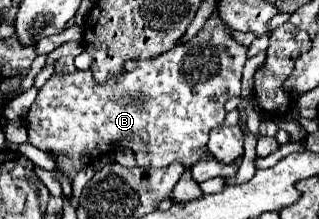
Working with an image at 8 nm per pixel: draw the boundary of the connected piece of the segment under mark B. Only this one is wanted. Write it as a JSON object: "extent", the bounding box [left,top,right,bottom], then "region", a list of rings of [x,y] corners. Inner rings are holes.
{"extent":[25,26,247,196],"region":[[[203,26],[193,40],[173,46],[173,50],[161,54],[161,58],[129,60],[125,64],[125,74],[103,86],[93,82],[91,70],[55,72],[39,90],[35,104],[25,116],[29,144],[47,152],[55,160],[57,168],[53,170],[53,176],[61,184],[65,196],[71,196],[71,180],[87,166],[87,160],[113,152],[113,148],[127,146],[136,154],[137,165],[143,168],[165,168],[171,162],[181,162],[185,168],[191,168],[201,160],[213,160],[213,154],[209,154],[207,148],[209,130],[223,124],[227,114],[223,104],[231,96],[241,96],[245,54],[247,48],[237,44],[231,34],[225,34],[225,30],[213,30],[213,26]]]}

